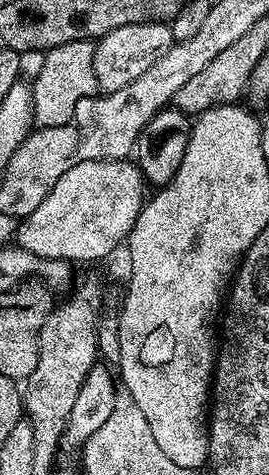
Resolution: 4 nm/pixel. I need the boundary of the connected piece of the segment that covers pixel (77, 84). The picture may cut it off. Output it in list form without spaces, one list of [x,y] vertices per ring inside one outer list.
[[[77,38],[74,42],[59,44],[44,55],[41,71],[31,82],[33,92],[33,120],[38,127],[62,126],[72,118],[79,100],[98,93],[95,64],[93,63],[92,41]]]

